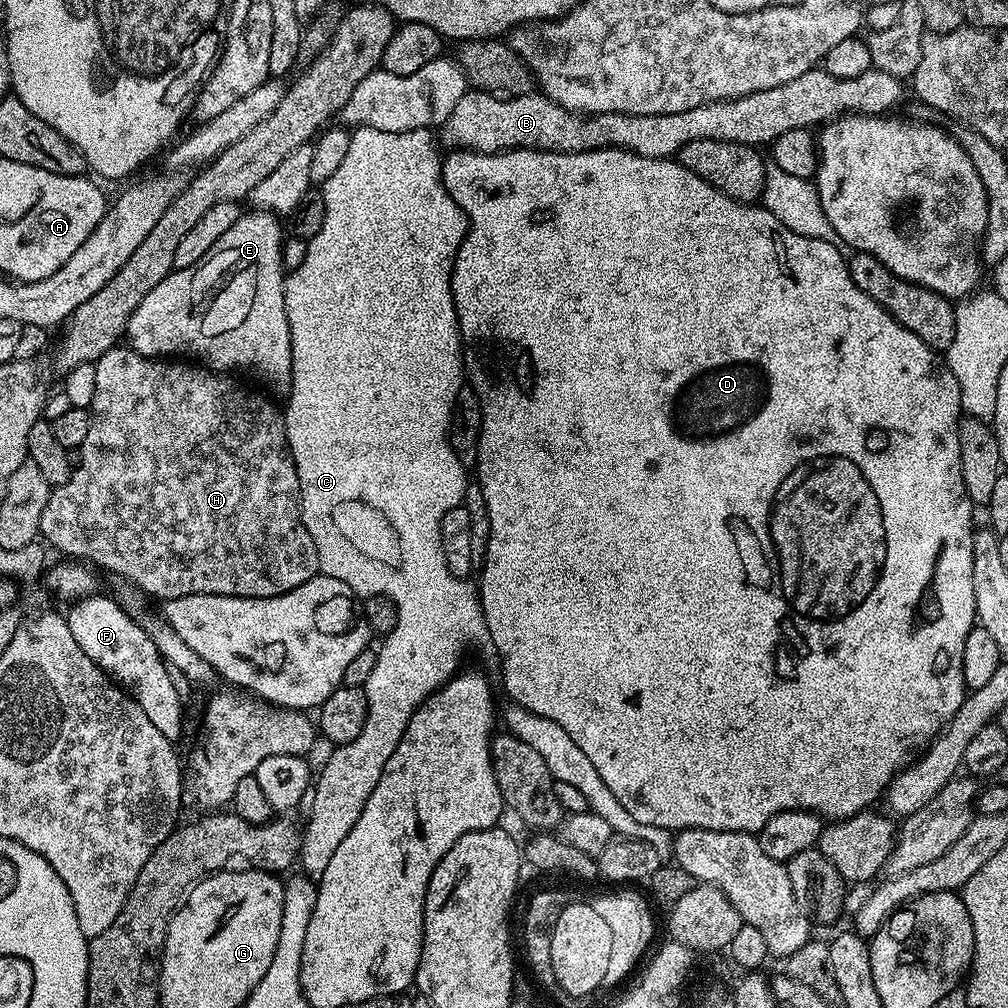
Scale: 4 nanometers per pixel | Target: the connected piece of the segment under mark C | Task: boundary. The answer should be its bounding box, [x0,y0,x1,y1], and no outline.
[282,127,492,878]

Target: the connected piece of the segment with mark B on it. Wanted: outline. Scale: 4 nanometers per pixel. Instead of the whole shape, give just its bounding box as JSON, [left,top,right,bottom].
[442,68,905,158]

